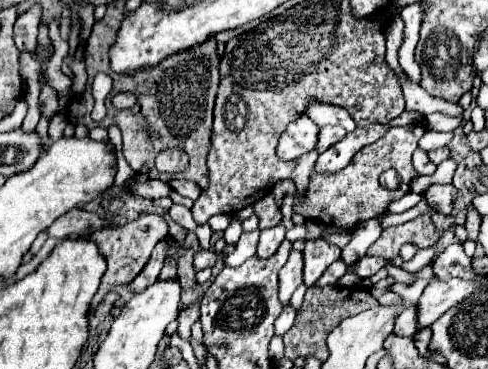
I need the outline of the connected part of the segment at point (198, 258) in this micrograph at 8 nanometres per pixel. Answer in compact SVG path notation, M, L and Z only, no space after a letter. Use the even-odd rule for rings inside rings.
M227 244L227 246L225 246L225 250L223 250L221 254L215 254L215 252L211 252L211 250L205 250L205 252L201 250L201 252L197 252L197 254L195 254L195 258L193 258L195 270L199 272L199 270L205 270L205 268L211 268L211 266L217 262L217 258L221 258L221 260L223 260L223 258L225 258L225 252L227 252L227 254L231 254L231 252L233 252L233 248L235 248L235 246L229 246L229 244Z

